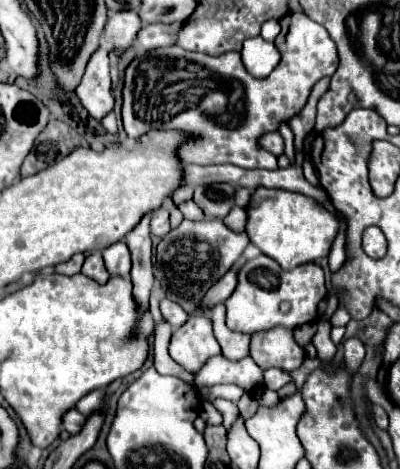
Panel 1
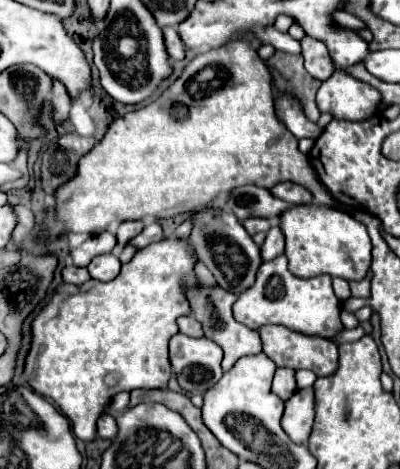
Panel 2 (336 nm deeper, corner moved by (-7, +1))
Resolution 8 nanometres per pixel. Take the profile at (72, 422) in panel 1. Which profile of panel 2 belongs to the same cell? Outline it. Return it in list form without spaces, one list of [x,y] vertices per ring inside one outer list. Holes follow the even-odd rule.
[[[103,414],[97,422],[97,428],[99,428],[99,436],[101,438],[115,438],[117,436],[117,422],[111,414]]]

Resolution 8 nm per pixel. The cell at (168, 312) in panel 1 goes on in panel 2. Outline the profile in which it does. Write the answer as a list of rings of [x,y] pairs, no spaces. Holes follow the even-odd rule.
[[[181,316],[181,318],[177,320],[177,324],[179,324],[179,330],[181,330],[183,334],[187,334],[187,336],[193,336],[193,338],[201,338],[201,336],[203,336],[201,324],[199,324],[193,316]]]

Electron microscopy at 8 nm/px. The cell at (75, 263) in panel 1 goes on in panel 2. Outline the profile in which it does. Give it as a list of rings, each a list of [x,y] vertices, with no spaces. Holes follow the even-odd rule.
[[[67,266],[65,270],[63,270],[63,280],[65,282],[69,282],[69,284],[83,284],[83,282],[87,282],[91,276],[89,276],[89,272],[87,272],[87,268],[77,268],[77,266]]]

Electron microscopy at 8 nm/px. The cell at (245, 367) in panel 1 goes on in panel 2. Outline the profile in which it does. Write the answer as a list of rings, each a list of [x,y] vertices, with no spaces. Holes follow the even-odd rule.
[[[199,286],[195,288],[193,292],[189,292],[189,300],[191,300],[191,310],[193,310],[193,316],[203,324],[203,332],[209,340],[213,340],[215,344],[221,346],[223,350],[223,370],[227,372],[241,356],[247,356],[247,354],[259,354],[263,350],[261,346],[261,338],[259,338],[259,332],[257,330],[251,330],[243,324],[239,324],[233,314],[231,314],[231,306],[233,302],[237,300],[235,294],[231,292],[225,292],[223,288],[205,288],[205,286]]]

